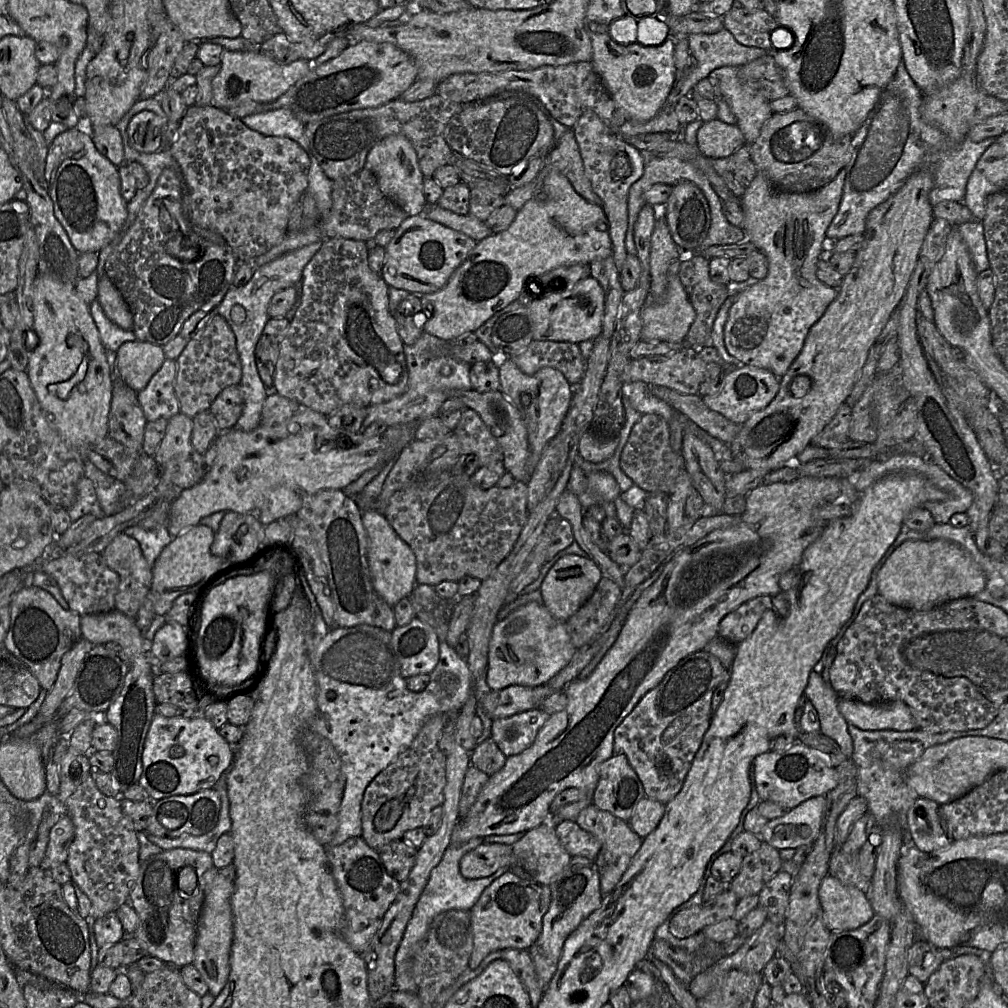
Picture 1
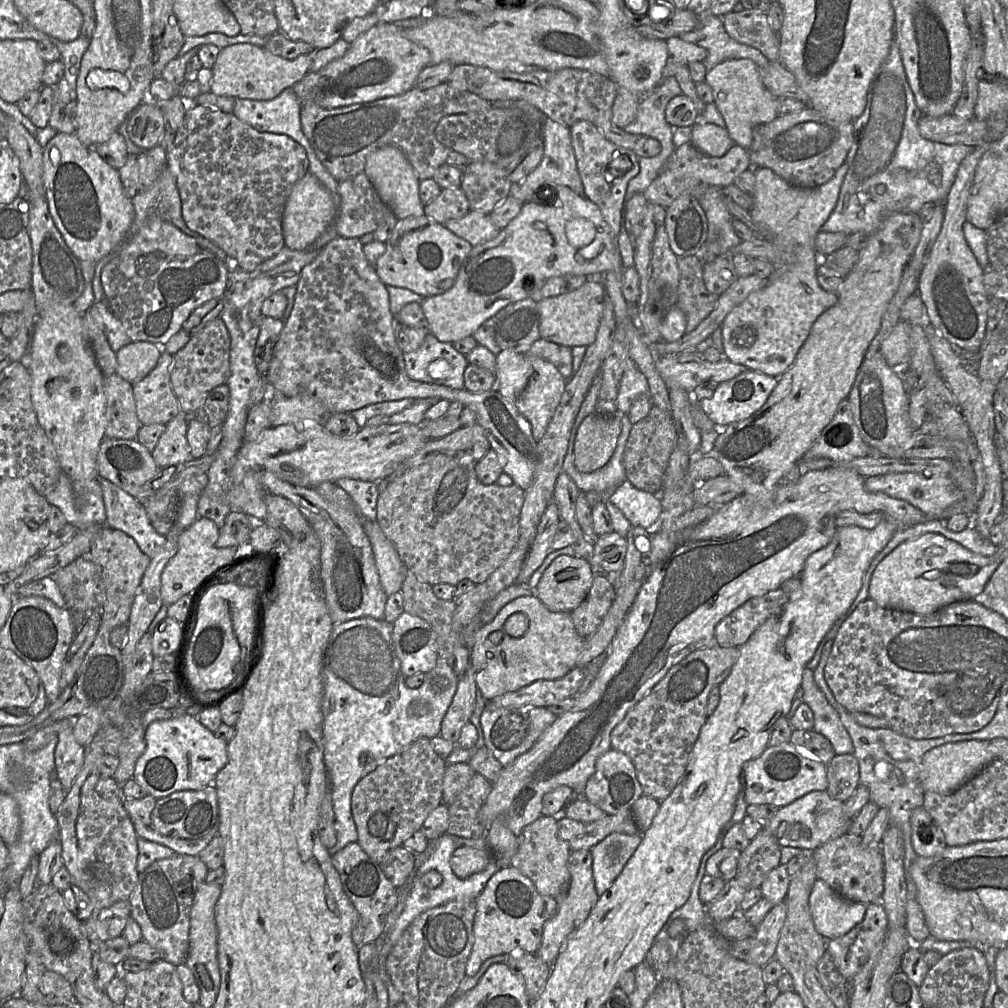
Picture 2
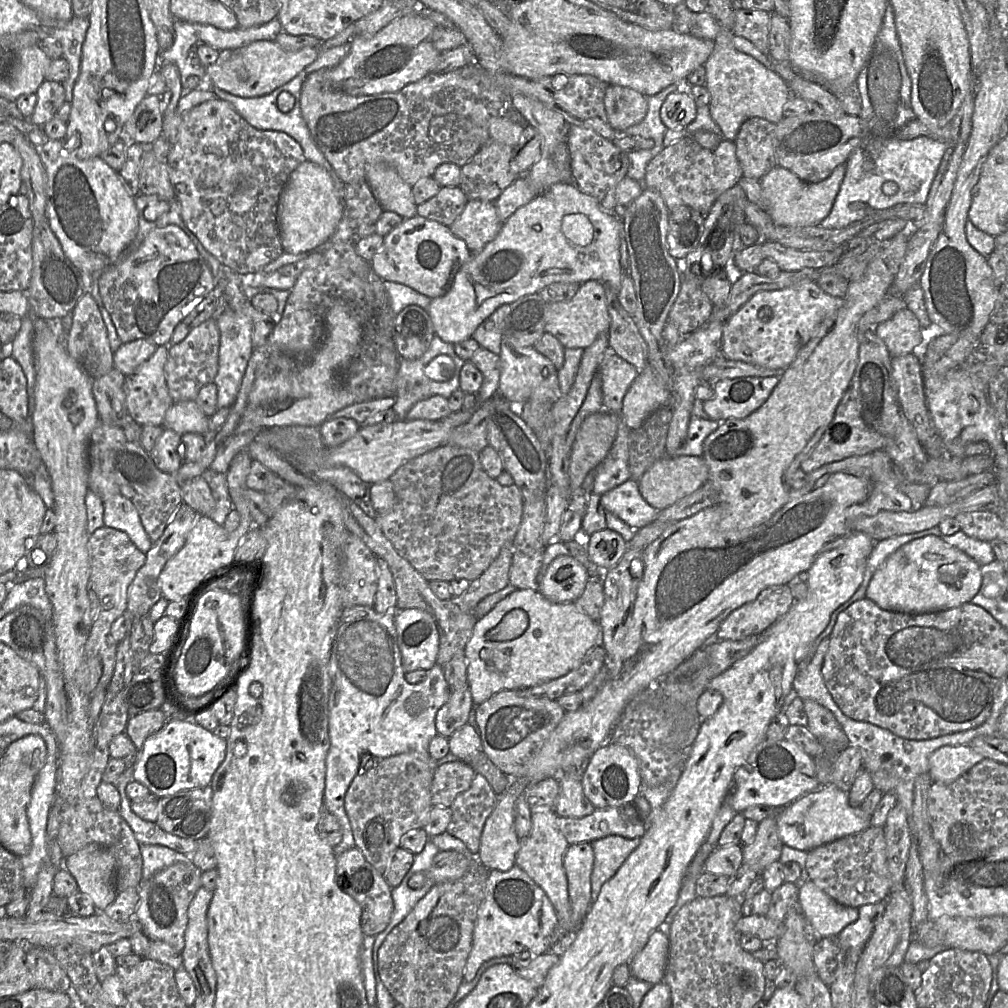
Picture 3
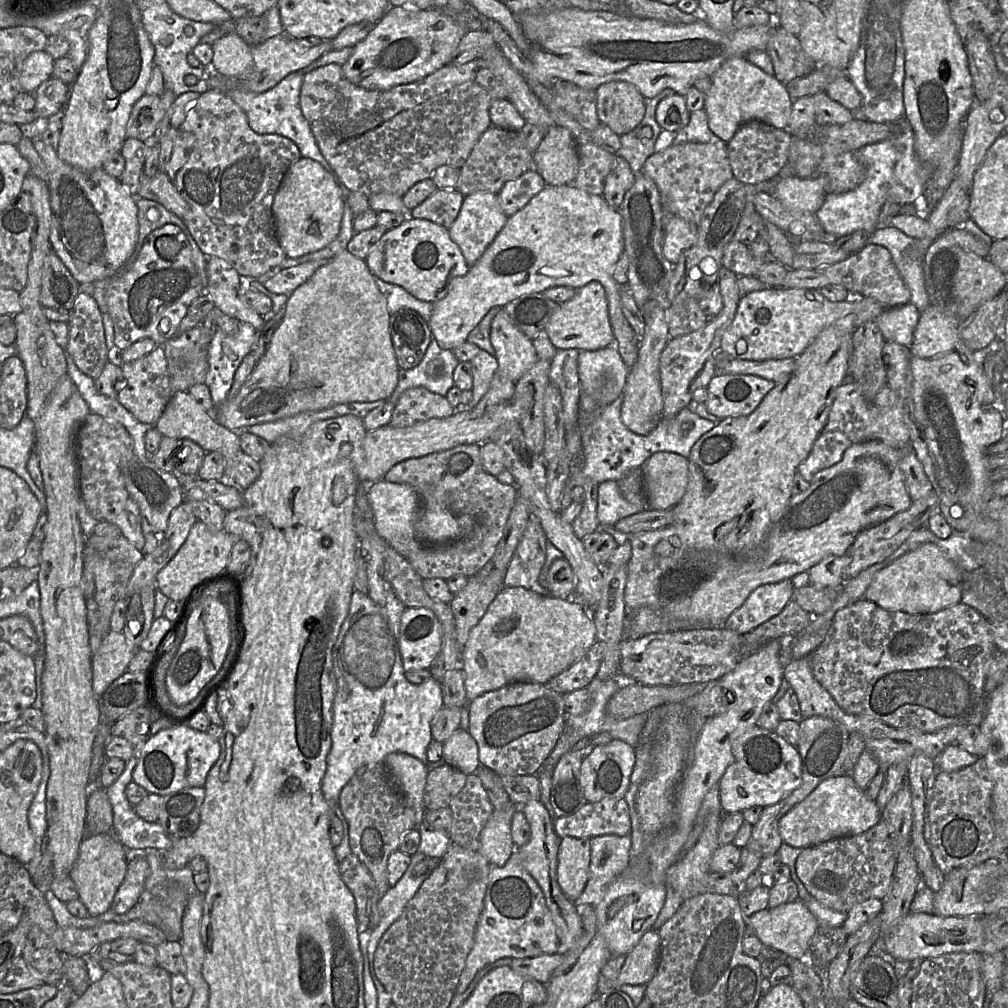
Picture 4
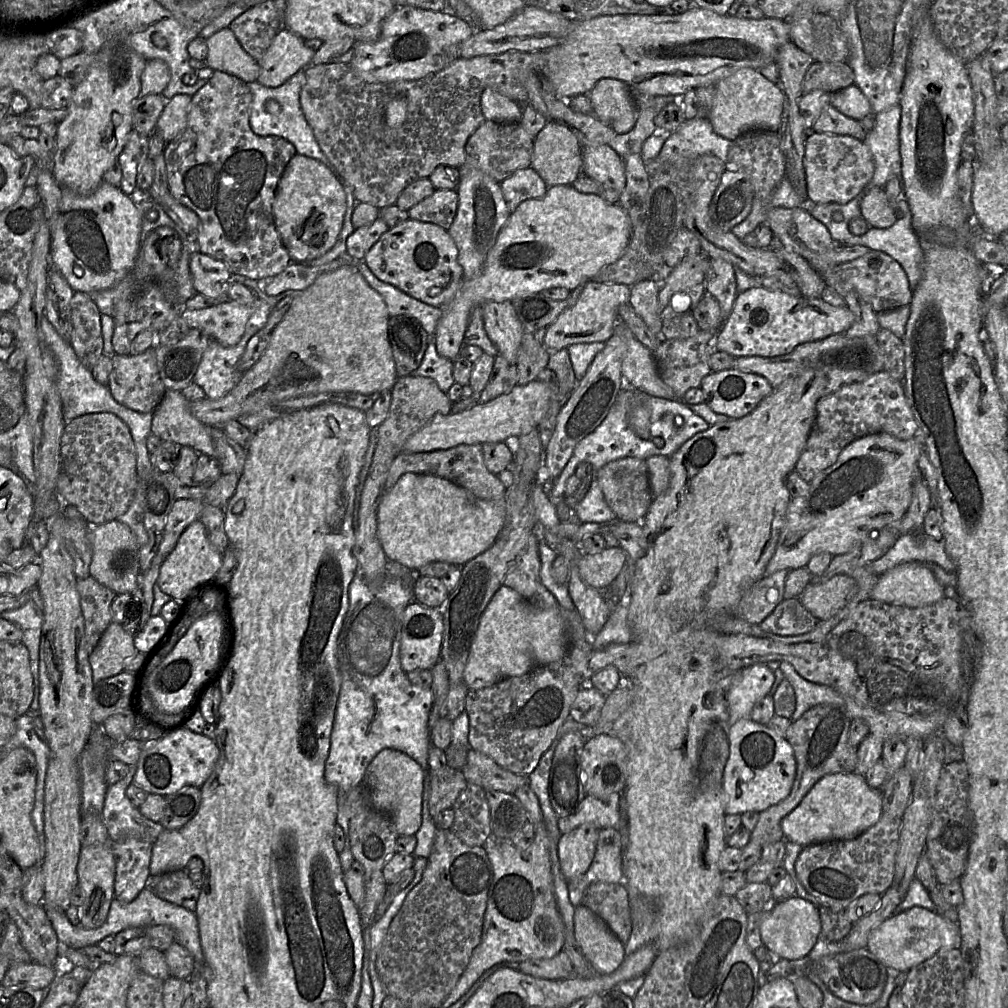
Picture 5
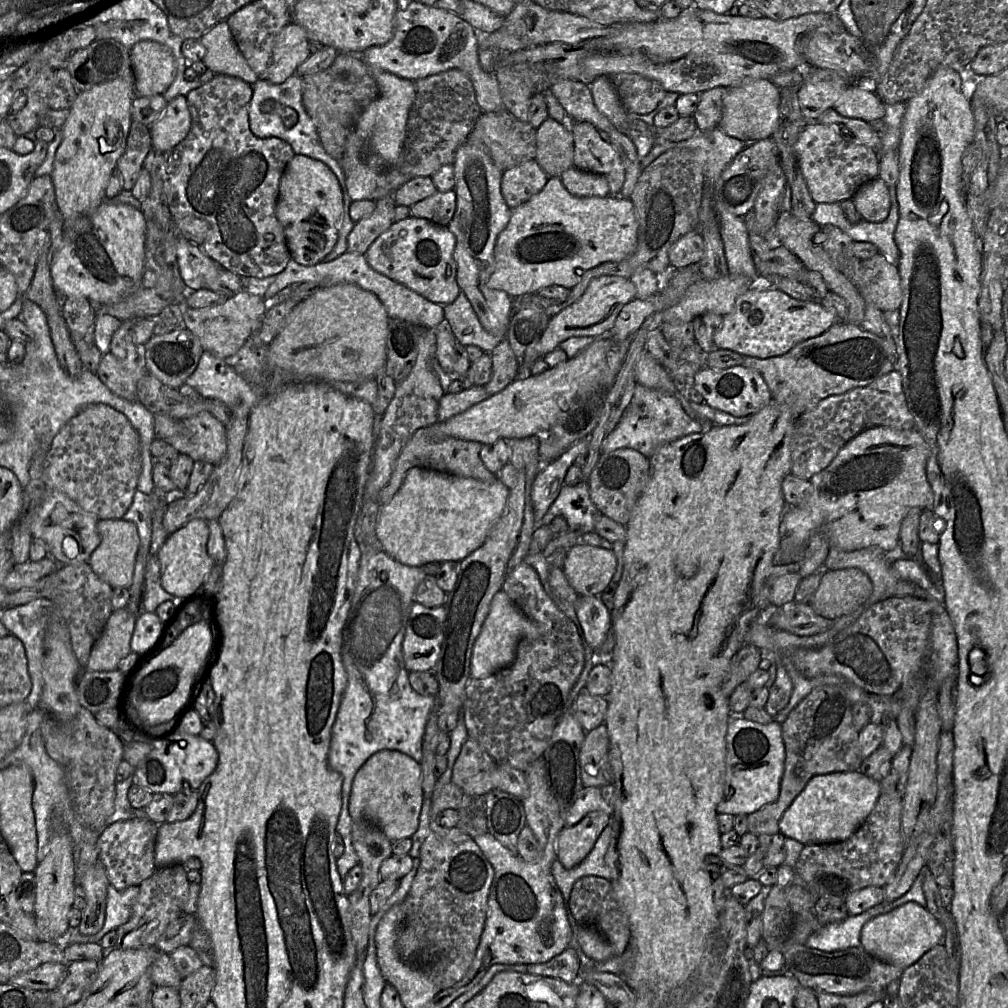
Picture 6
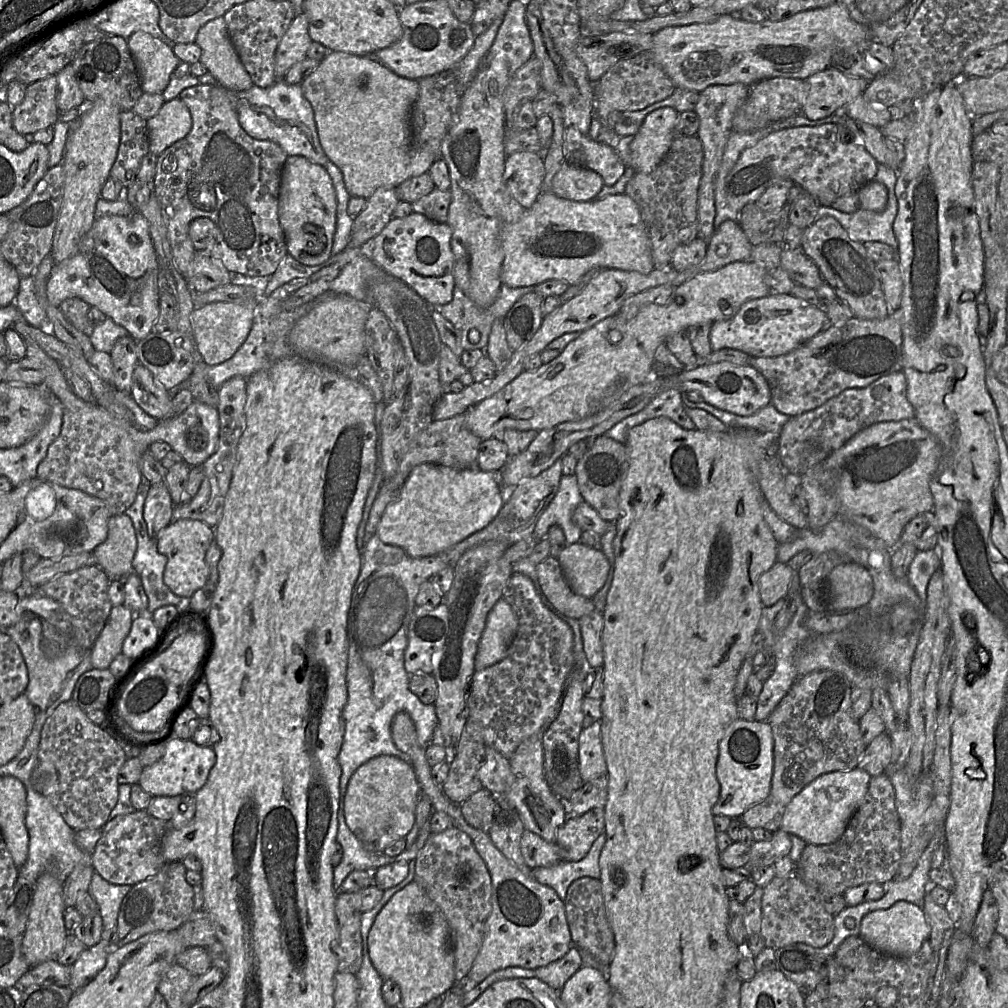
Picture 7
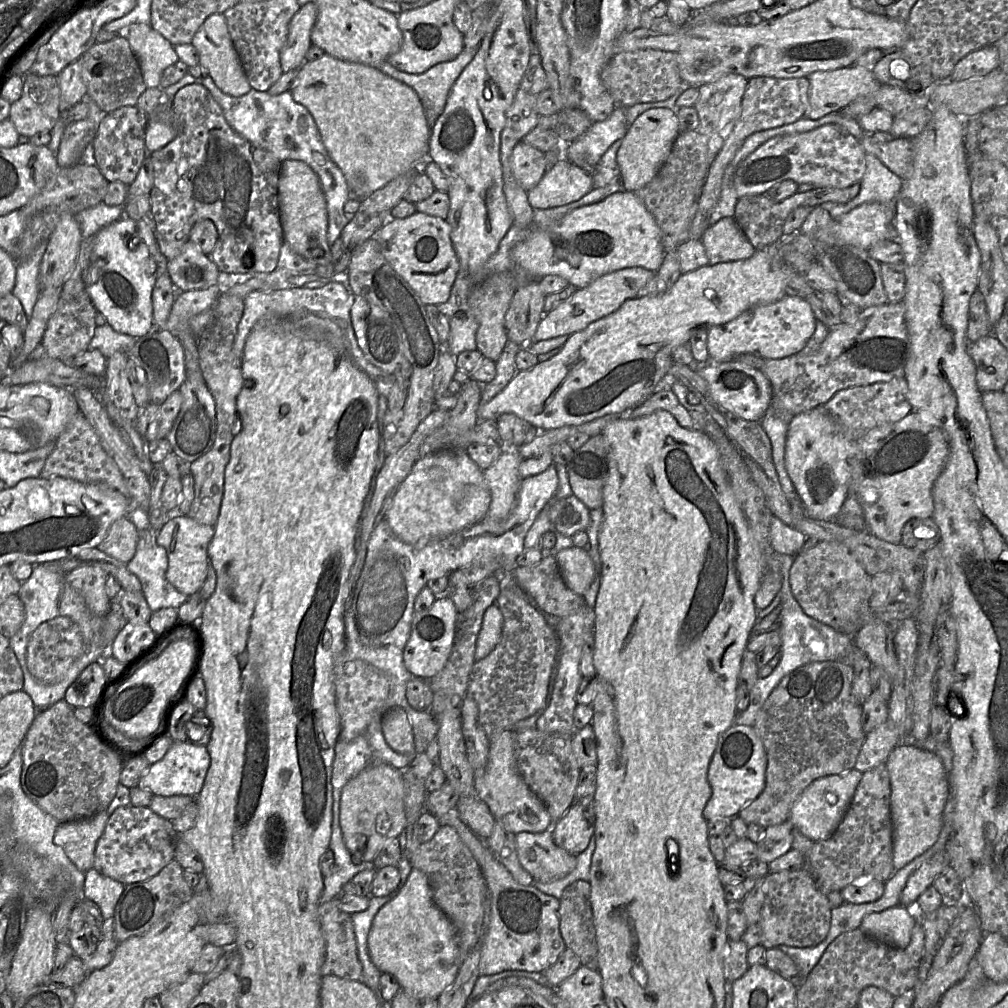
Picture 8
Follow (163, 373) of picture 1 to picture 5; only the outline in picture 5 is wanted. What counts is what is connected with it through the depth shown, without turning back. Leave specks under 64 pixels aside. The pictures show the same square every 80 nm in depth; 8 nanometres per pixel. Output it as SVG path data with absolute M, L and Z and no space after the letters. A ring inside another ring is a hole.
M153 347L141 354L113 355L113 368L107 387L113 398L121 405L140 413L153 413L167 389L159 375Z

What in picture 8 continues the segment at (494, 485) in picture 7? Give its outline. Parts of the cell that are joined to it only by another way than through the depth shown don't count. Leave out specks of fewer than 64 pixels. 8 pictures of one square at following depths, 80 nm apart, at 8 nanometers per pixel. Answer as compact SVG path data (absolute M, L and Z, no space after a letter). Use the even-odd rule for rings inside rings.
M443 449L419 458L396 492L386 512L386 522L401 541L413 546L479 523L491 504L483 471L464 449Z

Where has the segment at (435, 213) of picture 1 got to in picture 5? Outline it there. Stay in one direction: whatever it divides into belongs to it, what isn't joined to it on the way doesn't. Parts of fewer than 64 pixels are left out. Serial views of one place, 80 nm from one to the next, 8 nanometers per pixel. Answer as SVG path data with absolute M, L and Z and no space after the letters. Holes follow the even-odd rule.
M463 165L459 172L460 179L456 188L458 208L447 231L458 249L457 260L463 269L463 280L470 280L482 271L487 254L511 212L508 210L499 182L478 169L464 168Z

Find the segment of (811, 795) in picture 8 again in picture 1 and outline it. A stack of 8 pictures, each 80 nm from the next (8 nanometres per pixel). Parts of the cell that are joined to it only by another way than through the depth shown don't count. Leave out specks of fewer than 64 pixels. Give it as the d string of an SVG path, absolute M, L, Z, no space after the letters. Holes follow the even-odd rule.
M825 796L811 797L800 803L798 806L786 810L783 815L768 820L759 836L763 841L778 850L787 848L795 849L807 844L812 844L820 831L825 806Z

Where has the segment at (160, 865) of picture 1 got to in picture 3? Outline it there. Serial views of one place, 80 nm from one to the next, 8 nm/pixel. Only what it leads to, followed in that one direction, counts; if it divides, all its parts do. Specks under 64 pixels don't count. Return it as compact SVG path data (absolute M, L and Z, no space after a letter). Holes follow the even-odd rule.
M182 862L166 867L150 879L141 881L134 917L142 924L142 931L150 940L166 942L176 952L182 953L185 947L188 908L198 889L202 887L202 873L192 862Z

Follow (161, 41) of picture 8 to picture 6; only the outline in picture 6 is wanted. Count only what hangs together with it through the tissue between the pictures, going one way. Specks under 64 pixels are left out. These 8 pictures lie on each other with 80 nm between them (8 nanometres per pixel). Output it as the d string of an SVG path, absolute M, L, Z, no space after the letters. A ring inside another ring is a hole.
M144 40L130 49L136 96L163 95L176 76L176 63L170 49Z

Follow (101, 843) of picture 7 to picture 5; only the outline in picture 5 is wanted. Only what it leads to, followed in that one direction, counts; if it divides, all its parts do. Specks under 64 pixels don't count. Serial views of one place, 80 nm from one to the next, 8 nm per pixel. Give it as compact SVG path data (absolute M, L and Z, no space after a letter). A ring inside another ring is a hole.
M136 838L111 842L116 860L114 898L129 903L146 887L153 846L151 842Z

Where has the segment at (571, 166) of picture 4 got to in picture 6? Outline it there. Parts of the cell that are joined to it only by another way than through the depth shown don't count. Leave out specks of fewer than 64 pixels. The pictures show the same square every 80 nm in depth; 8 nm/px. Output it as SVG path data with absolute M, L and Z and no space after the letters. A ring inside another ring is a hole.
M550 116L539 126L536 132L535 160L549 177L559 177L574 166L574 138L568 122L560 123Z

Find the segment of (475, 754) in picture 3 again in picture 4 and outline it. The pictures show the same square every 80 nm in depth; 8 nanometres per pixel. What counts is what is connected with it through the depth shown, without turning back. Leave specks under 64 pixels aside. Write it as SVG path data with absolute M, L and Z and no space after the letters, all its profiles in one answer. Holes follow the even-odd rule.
M457 729L443 743L443 758L466 775L476 773L480 767L478 746L468 730Z

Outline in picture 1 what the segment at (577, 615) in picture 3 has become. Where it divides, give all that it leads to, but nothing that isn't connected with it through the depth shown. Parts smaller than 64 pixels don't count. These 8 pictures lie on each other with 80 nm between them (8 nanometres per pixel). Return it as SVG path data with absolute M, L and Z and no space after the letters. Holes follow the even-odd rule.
M528 602L495 623L489 642L486 683L490 690L544 685L570 663L576 650L566 622L556 619L544 604ZM516 618L523 620L523 629L518 633L507 633L507 625Z

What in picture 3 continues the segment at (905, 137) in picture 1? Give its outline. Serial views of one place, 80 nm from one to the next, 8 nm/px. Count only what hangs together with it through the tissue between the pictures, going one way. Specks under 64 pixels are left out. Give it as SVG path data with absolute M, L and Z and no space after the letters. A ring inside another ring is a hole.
M890 3L869 56L857 76L856 86L861 98L859 119L864 126L864 135L847 159L845 176L830 213L819 224L824 229L847 227L874 212L899 204L924 204L947 149L946 143L926 136L913 139L895 137L896 132L916 116L911 106L911 80ZM886 182L896 184L894 194L884 193L882 187Z

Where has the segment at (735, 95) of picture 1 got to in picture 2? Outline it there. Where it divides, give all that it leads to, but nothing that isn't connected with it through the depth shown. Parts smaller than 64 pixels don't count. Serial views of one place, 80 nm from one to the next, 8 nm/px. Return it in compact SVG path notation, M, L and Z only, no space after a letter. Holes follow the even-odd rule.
M750 59L725 60L707 72L705 82L711 87L714 104L721 113L725 128L736 145L749 149L753 129L779 116L780 99L764 85L760 67Z

